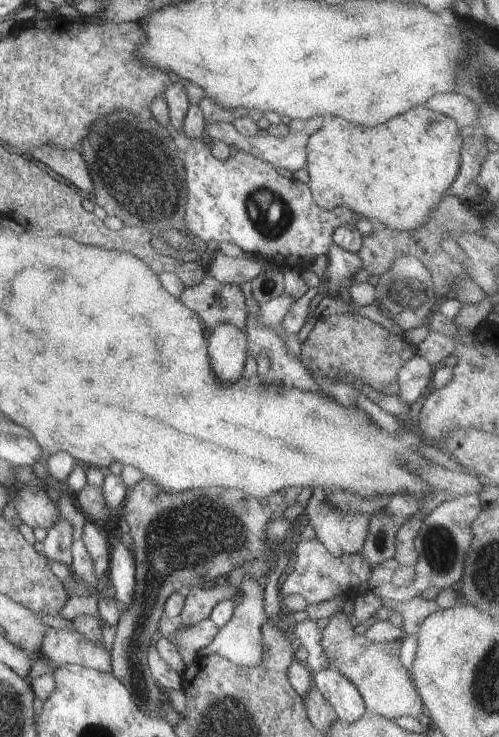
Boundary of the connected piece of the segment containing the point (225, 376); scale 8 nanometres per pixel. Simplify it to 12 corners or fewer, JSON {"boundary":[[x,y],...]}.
{"boundary":[[218,324],[207,334],[212,370],[222,382],[243,378],[245,330]]}

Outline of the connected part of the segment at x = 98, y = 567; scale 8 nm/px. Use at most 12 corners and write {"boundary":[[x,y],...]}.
{"boundary":[[87,519],[82,540],[99,579],[112,548],[104,525]]}

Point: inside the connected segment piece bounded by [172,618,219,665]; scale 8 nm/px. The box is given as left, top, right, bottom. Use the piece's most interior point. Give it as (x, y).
(189, 640)

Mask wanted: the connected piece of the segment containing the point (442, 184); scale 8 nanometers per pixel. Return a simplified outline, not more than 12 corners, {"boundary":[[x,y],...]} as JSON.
{"boundary":[[426,106],[308,140],[313,200],[412,232],[468,145]]}

